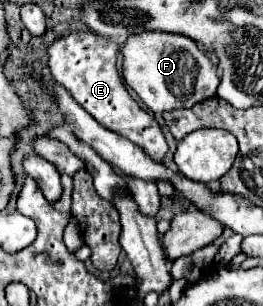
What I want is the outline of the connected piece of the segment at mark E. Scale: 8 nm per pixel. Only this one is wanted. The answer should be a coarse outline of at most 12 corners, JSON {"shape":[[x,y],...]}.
{"shape":[[72,32],[48,48],[48,66],[104,128],[168,152],[158,122],[116,68],[118,44]]}

